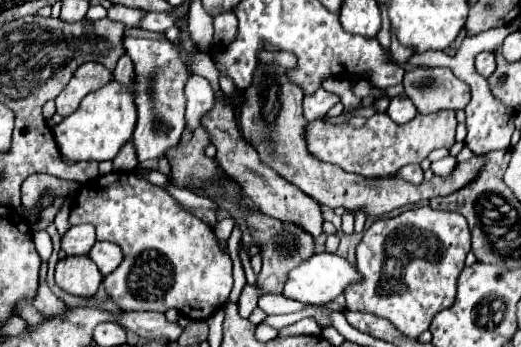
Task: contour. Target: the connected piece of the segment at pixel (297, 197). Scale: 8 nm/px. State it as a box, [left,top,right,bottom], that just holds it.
[202,101,322,237]

